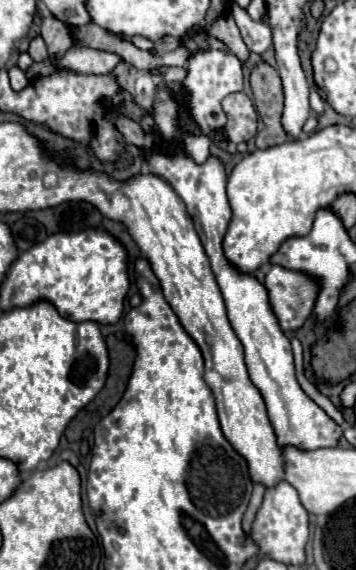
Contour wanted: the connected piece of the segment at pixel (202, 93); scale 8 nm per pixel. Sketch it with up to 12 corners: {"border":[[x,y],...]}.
{"border":[[195,54],[187,64],[189,114],[207,134],[225,126],[221,100],[243,90],[235,54]]}

